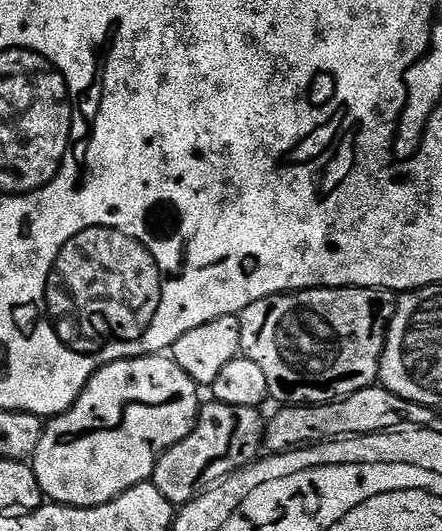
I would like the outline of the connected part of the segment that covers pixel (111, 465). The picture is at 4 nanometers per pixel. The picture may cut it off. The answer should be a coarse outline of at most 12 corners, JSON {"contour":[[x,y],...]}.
{"contour":[[163,353],[105,365],[43,428],[44,496],[100,507],[194,429]]}

